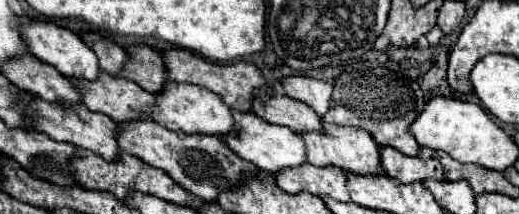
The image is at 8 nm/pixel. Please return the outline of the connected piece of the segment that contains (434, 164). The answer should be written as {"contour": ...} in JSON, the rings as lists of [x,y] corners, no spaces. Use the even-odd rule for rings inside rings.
{"contour":[[[380,147],[380,163],[384,171],[402,181],[402,183],[414,183],[414,181],[426,181],[426,179],[444,179],[444,171],[440,161],[428,159],[422,161],[420,157],[408,157],[392,147]]]}

